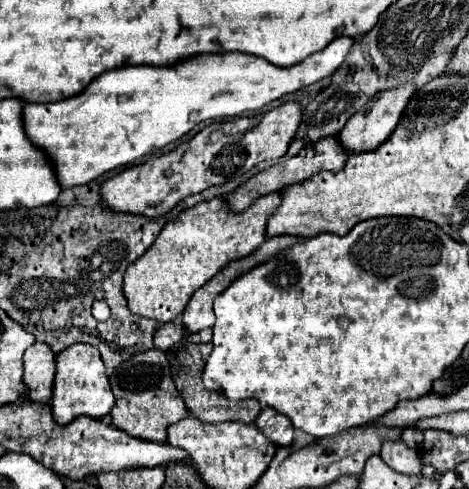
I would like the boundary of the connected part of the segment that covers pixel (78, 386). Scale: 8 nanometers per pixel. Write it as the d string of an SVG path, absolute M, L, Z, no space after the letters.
M76 343L56 355L56 379L54 379L54 393L52 393L52 415L54 421L60 425L68 425L78 415L88 415L100 419L102 415L110 413L114 407L114 395L106 377L106 367L100 357L100 351L88 343Z

